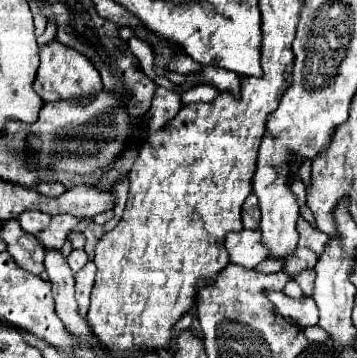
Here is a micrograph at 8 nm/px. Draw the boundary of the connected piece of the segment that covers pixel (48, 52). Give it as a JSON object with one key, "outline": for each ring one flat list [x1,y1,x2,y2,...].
{"outline":[[49,42,41,46,41,66,37,70,33,90,43,98,43,102,79,98,87,94,91,96,97,90,101,90,101,76,97,74,95,66,89,62,89,58,77,54,77,50,63,46,61,42]]}

